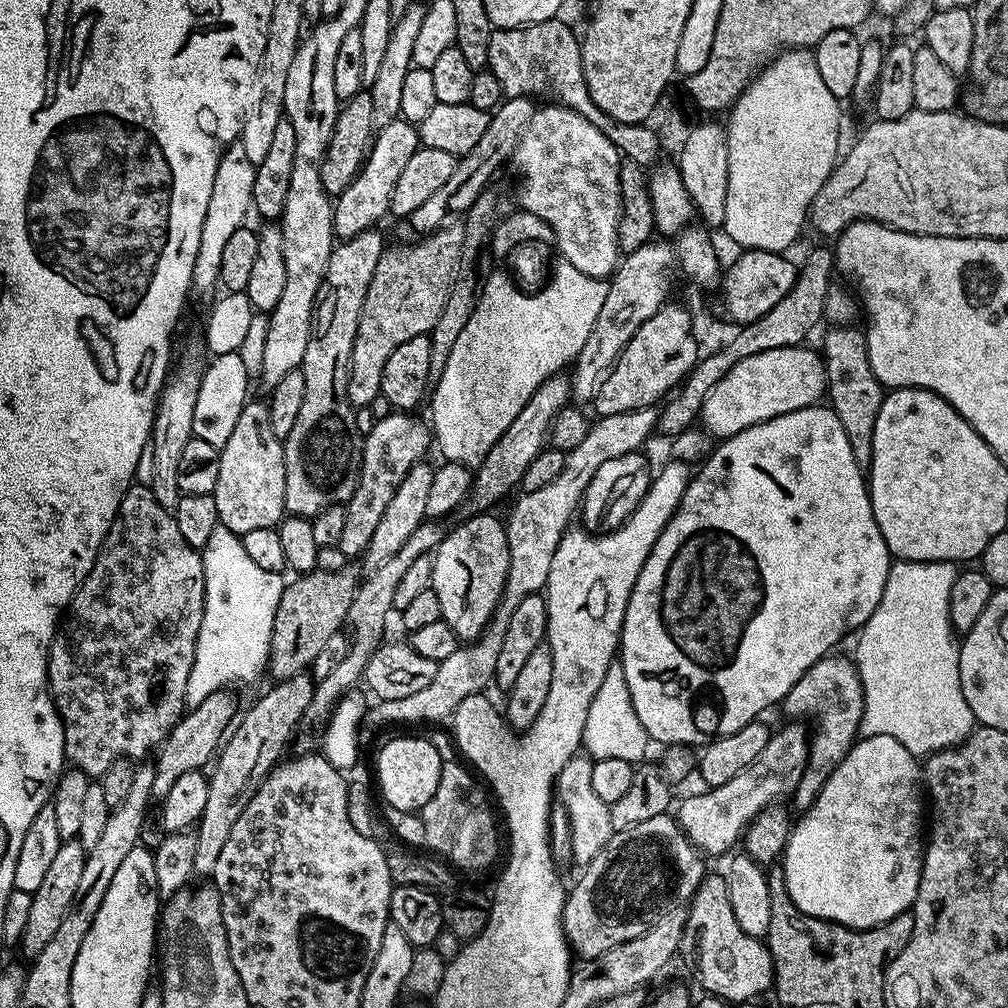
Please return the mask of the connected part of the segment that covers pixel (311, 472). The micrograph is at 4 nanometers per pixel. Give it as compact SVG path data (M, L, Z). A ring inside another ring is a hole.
M379 227L367 228L362 234L354 234L354 238L340 240L335 245L328 259L324 281L320 284L320 289L316 295L316 307L312 309L312 329L310 330L310 342L306 342L306 354L300 363L300 373L306 378L306 394L302 397L302 410L298 410L298 418L294 421L294 430L282 443L284 445L284 465L286 466L286 494L284 495L284 507L291 515L313 517L335 504L347 504L356 489L356 478L360 471L360 445L362 443L362 433L356 425L356 413L352 403L348 400L348 367L354 348L354 338L358 332L358 318L362 314L362 306L366 300L366 290L370 290L370 278L374 278L374 269L378 267L378 258L382 258L386 247L384 236L380 233Z

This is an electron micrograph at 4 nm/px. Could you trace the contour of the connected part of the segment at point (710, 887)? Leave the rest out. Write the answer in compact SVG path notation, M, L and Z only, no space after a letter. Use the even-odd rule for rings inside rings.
M705 875L692 895L684 916L680 952L692 963L693 974L700 979L703 991L709 996L721 996L723 1000L736 1005L743 1000L752 1000L773 987L774 966L767 943L763 939L747 936L742 926L738 926L738 918L734 918L734 906L730 906L728 881L723 875ZM751 948L752 960L740 960L744 952Z

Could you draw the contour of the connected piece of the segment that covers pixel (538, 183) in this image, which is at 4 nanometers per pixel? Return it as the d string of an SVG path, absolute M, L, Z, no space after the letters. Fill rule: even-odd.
M563 106L552 107L556 108L537 107L510 157L510 164L516 167L516 172L520 175L519 207L530 214L538 214L538 218L542 218L542 222L546 222L552 227L554 248L561 252L559 255L563 260L570 262L570 266L582 270L582 274L590 274L590 278L602 280L611 277L612 273L616 271L616 265L622 259L622 253L618 246L618 222L620 221L620 179L618 178L618 170L620 169L622 154L616 149L614 142L610 142L610 138L606 138L606 134L602 134L602 130L598 130L598 126L594 126L594 122L582 118L582 114L578 114L569 108Z

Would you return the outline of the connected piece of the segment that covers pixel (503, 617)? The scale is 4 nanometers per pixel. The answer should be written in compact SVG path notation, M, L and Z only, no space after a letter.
M655 407L639 408L638 410L626 410L622 414L610 414L600 416L591 421L586 438L574 446L574 450L566 453L562 474L554 478L554 482L547 483L538 490L525 492L519 498L520 501L512 508L512 513L506 516L506 527L508 530L508 549L510 550L510 566L506 574L504 592L500 596L500 604L496 607L496 613L492 615L492 620L484 628L484 632L471 642L461 643L450 654L450 658L439 661L436 666L434 679L430 681L430 686L426 690L418 690L418 694L410 694L407 698L390 698L389 700L376 700L367 709L366 720L372 724L420 724L423 720L444 720L447 721L452 713L462 702L462 698L470 698L485 691L487 684L491 685L496 678L496 667L498 666L498 653L502 650L502 638L506 638L506 626L510 622L510 614L514 614L518 602L522 598L528 598L543 593L548 587L548 575L550 574L550 562L554 562L554 550L558 550L558 542L563 538L573 523L572 515L577 515L584 499L586 486L590 486L590 478L594 478L594 470L602 466L610 458L622 458L622 454L641 451L648 440L648 435L658 428L658 412Z

